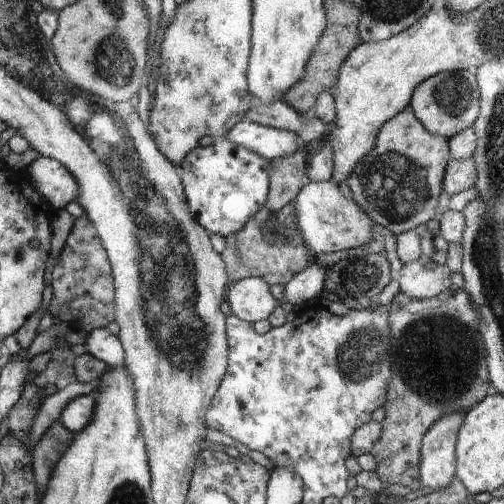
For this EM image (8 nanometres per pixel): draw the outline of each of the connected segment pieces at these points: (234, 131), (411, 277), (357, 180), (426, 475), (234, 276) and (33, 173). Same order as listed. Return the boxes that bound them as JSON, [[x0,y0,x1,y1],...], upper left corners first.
[[226,120,297,162],[399,254,451,299],[343,106,450,236],[420,412,467,491],[221,202,311,287],[27,156,80,209]]

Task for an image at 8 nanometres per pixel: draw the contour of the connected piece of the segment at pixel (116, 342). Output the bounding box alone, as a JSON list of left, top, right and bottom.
[84,328,125,368]

